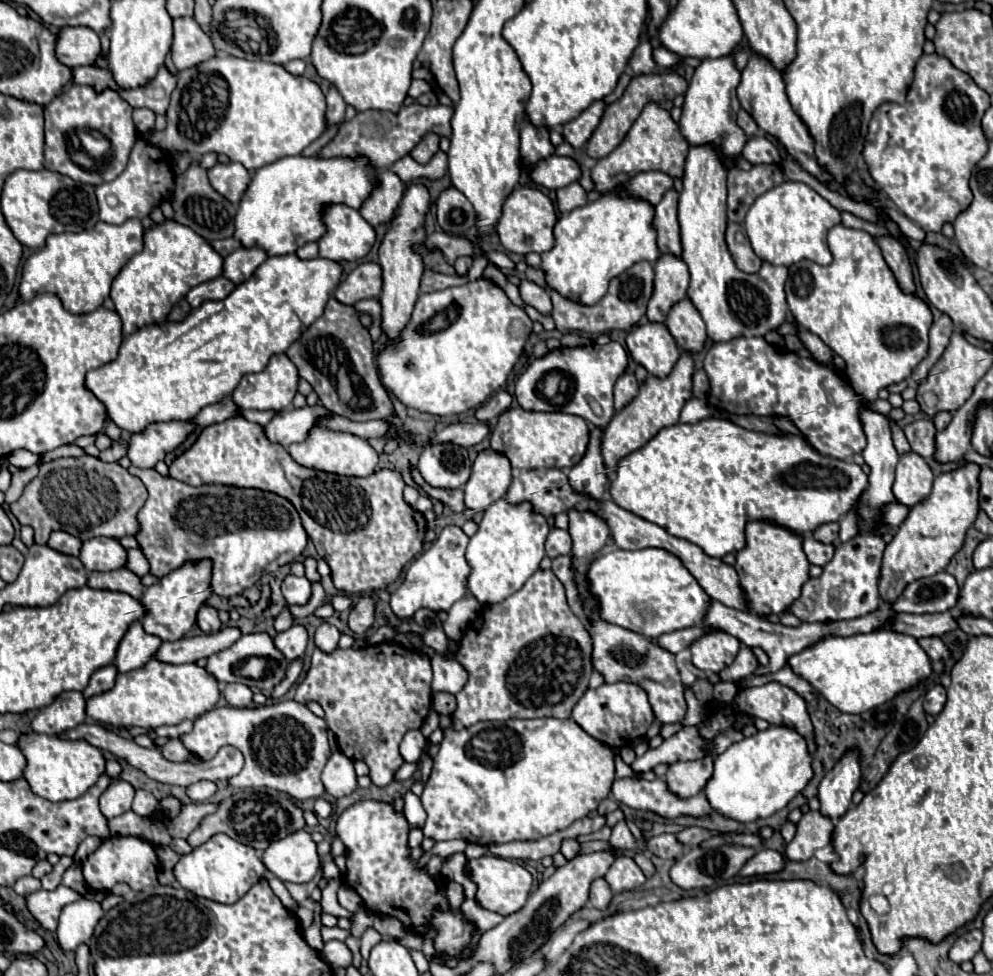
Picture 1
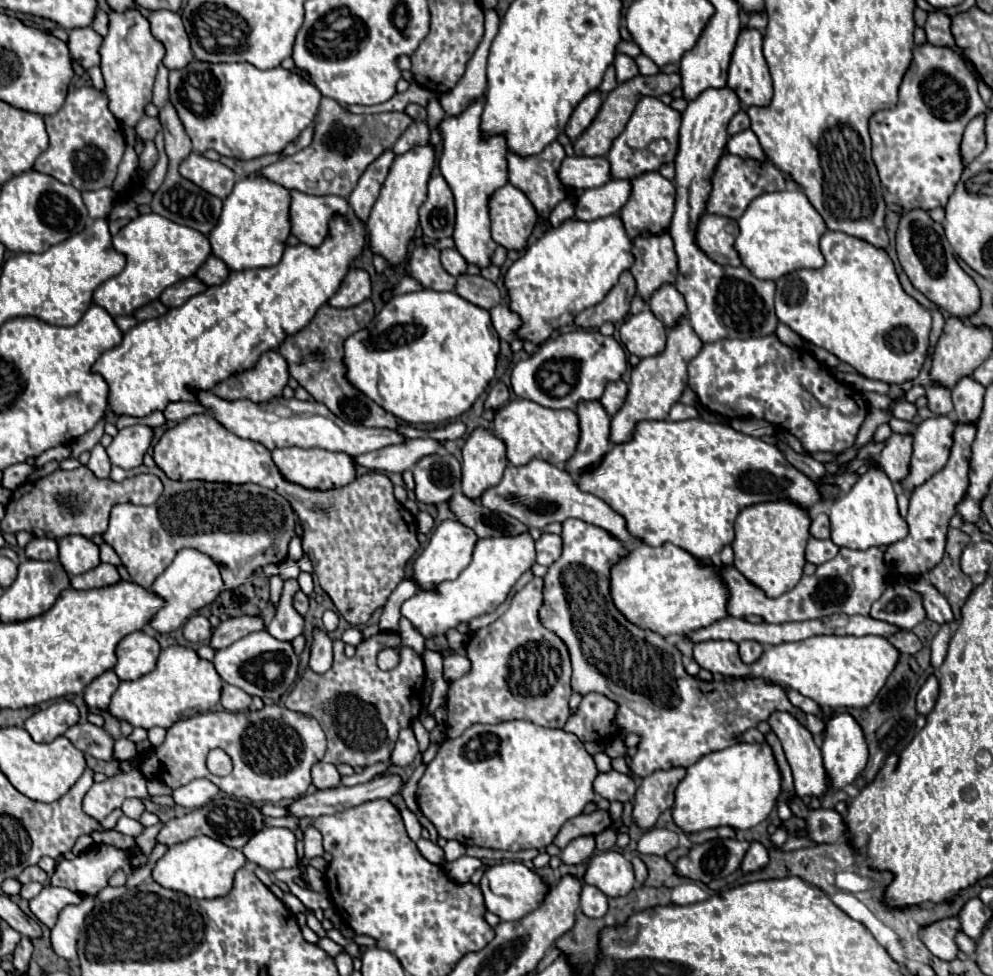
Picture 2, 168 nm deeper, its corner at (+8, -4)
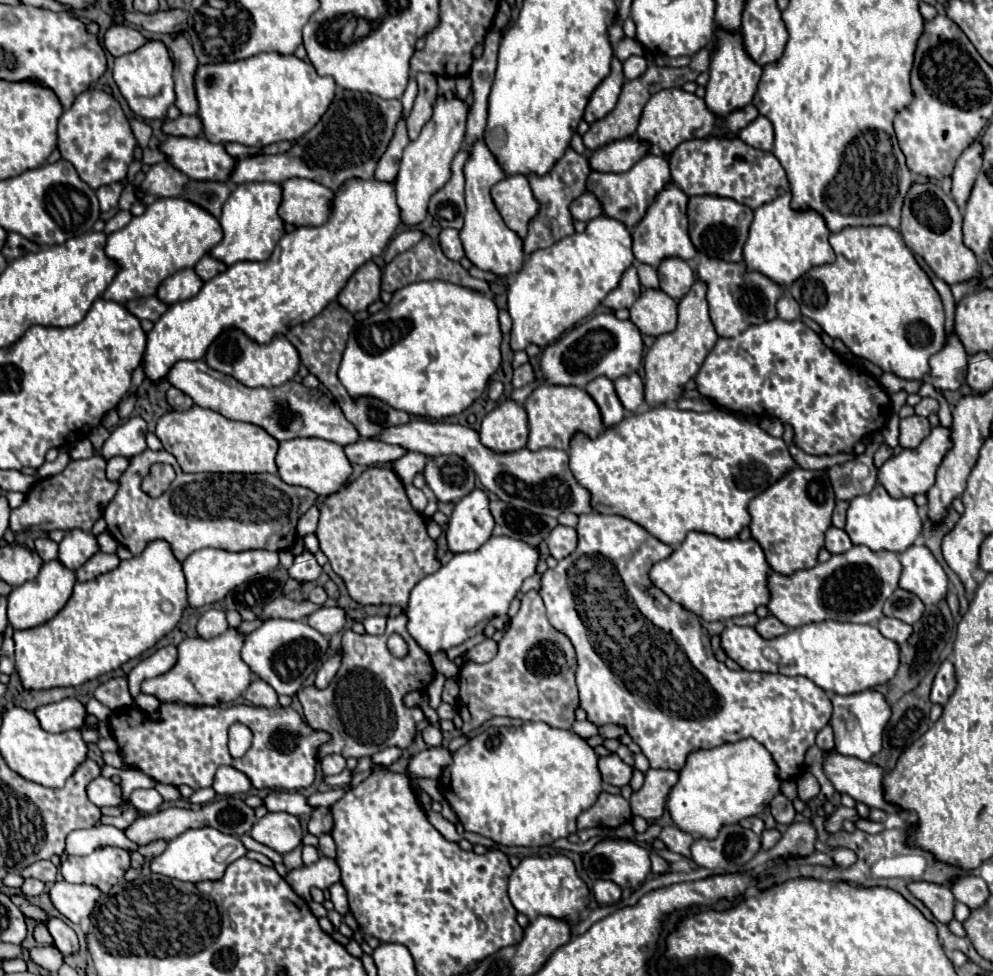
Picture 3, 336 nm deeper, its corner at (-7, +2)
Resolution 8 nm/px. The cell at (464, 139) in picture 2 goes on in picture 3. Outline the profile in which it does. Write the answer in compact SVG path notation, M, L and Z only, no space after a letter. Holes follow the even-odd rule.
M474 140L472 146L468 146L470 158L466 160L464 166L464 176L466 176L466 218L464 218L464 228L460 230L460 240L464 244L466 256L470 262L480 268L480 270L492 270L500 276L504 274L516 274L520 270L520 264L524 260L522 252L522 238L518 238L502 220L500 212L496 210L490 190L494 184L506 178L506 172L500 168L496 156L490 152L486 142Z

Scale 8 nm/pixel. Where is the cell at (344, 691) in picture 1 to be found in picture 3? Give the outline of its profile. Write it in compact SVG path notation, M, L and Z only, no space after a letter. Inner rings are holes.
M400 614L396 618L388 618L388 628L382 636L360 636L346 630L342 634L344 658L334 680L326 688L308 686L298 692L308 724L332 734L332 740L320 748L320 756L334 752L344 758L366 758L390 746L404 750L412 744L414 726L424 720L424 714L418 706L406 706L404 698L408 692L426 692L436 672L430 656L420 648L420 644L416 644L406 626L408 616ZM392 632L400 634L408 642L410 654L402 660L394 658L386 648L386 640Z

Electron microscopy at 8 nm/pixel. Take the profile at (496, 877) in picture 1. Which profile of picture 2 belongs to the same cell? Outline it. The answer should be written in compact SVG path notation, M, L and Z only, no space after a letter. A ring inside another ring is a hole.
M507 862L507 864L495 864L483 874L481 890L483 890L485 906L489 912L497 914L501 920L519 920L525 914L533 912L537 906L541 906L547 894L547 884L537 872L529 870L525 864Z

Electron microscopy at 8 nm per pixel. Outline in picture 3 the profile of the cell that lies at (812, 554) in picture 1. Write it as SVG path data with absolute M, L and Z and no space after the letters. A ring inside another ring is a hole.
M828 528L826 532L826 550L830 554L842 554L846 550L852 548L852 542L848 538L848 534L844 530L838 530L838 528Z

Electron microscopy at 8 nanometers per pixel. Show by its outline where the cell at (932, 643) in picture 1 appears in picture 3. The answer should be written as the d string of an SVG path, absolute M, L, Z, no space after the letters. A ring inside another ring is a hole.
M882 616L882 618L878 620L878 630L880 630L886 638L890 638L890 640L894 640L894 642L898 642L898 644L904 644L904 642L912 636L912 626L910 626L910 624L904 624L902 620L886 618L886 616Z

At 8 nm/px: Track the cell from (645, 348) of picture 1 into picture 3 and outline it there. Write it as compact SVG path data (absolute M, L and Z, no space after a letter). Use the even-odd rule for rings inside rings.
M644 290L630 308L630 320L644 336L670 334L678 320L678 302L662 290Z

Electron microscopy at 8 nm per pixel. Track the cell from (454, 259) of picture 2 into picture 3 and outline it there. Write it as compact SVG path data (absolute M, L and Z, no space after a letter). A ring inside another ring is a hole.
M446 228L440 232L440 246L444 250L444 254L450 258L450 260L462 260L466 256L464 252L464 246L460 242L460 236L458 236L458 230L452 230L452 228Z

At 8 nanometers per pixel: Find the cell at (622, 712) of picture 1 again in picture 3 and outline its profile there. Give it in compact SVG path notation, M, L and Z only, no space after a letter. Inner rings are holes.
M584 720L584 722L574 722L572 730L574 730L576 734L580 734L582 738L592 738L592 736L598 734L598 726L592 724L592 722L588 722L588 720Z

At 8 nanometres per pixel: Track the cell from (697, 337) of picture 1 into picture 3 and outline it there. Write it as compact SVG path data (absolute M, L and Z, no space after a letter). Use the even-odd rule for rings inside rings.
M664 260L664 264L660 264L658 268L658 278L660 290L674 300L684 298L696 282L692 268L684 260Z

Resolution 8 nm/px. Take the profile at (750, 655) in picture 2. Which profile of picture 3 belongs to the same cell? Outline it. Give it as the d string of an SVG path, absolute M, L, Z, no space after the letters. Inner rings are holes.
M766 616L766 618L762 618L754 628L756 628L756 632L758 632L762 638L766 638L766 640L770 640L770 638L778 638L778 636L782 636L782 634L788 632L788 628L786 628L780 620L776 620L774 616Z

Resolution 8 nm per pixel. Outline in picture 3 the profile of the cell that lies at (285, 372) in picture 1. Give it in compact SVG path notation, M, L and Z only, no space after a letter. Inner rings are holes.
M228 330L216 338L216 344L212 344L212 348L208 348L206 364L222 374L234 376L244 386L276 388L280 384L290 382L298 374L300 356L286 336L276 336L270 344L256 344L254 340L244 336L244 332Z

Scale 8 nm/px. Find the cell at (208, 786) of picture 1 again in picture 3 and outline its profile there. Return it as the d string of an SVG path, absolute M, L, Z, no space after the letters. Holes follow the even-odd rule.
M220 768L214 776L214 782L212 782L212 788L218 796L230 796L230 794L242 794L242 792L248 792L252 788L250 780L242 774L242 772L236 772L236 768Z

